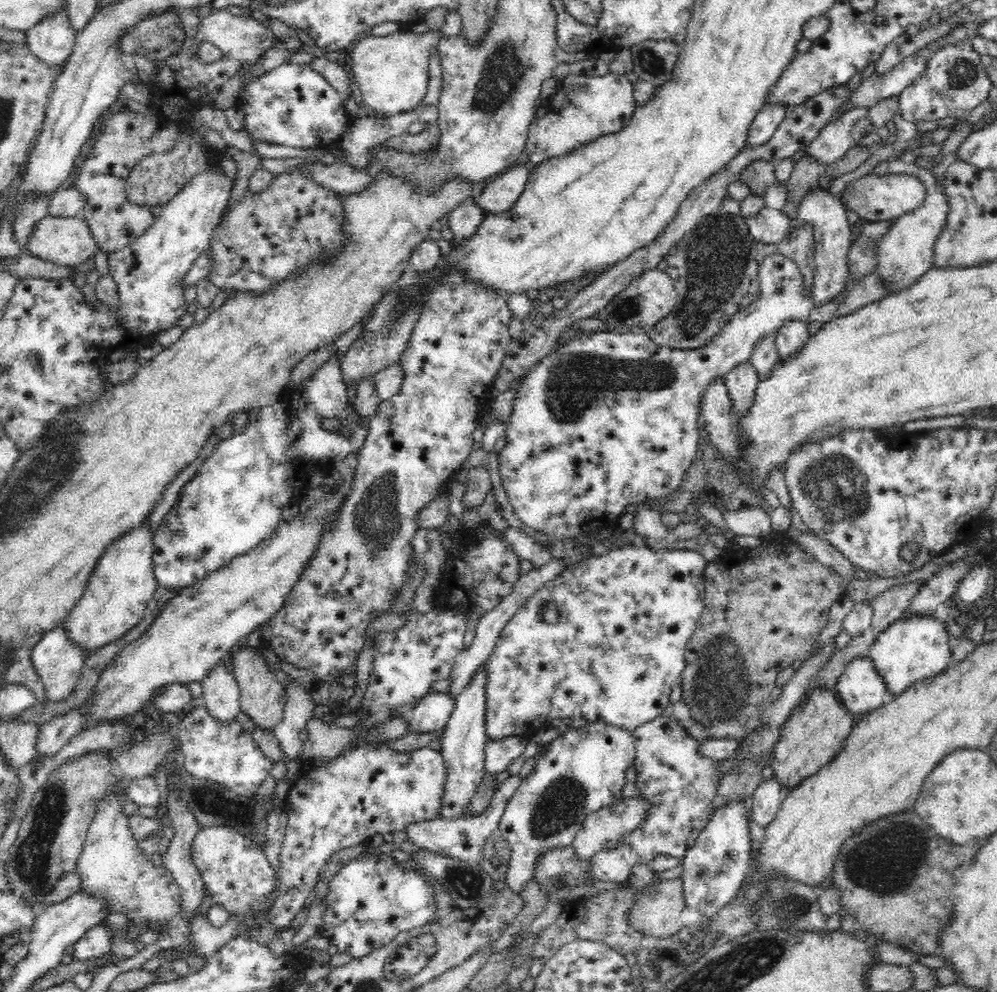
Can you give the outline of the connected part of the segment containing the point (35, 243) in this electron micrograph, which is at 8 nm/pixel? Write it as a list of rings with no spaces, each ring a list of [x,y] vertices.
[[[49,214],[34,226],[34,232],[30,234],[26,247],[30,249],[30,254],[34,257],[69,267],[90,260],[100,249],[92,236],[90,226],[82,216],[62,218]]]

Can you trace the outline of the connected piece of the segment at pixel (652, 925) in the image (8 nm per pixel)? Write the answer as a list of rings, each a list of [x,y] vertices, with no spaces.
[[[681,877],[676,880],[666,880],[656,886],[650,886],[648,892],[644,890],[638,896],[638,902],[634,910],[630,910],[629,925],[634,930],[639,930],[647,936],[656,936],[657,938],[668,938],[676,934],[682,928],[680,922],[681,913],[685,909],[686,902],[683,895],[683,880]]]

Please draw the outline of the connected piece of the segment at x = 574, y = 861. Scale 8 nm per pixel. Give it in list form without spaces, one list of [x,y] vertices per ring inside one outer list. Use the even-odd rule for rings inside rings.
[[[572,845],[552,850],[548,855],[542,855],[536,862],[534,880],[539,884],[541,890],[547,894],[551,902],[568,900],[576,902],[582,898],[590,898],[597,894],[594,888],[594,873],[590,869],[592,859],[580,859]]]

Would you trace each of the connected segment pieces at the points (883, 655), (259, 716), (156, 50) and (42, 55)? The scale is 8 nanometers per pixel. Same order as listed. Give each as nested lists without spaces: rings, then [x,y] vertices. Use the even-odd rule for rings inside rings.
[[[910,616],[898,618],[890,624],[884,632],[880,632],[876,642],[870,648],[869,657],[872,659],[878,674],[884,679],[887,690],[893,696],[902,694],[910,684],[918,680],[938,676],[948,667],[948,660],[952,656],[952,649],[948,645],[948,629],[936,617]]]
[[[246,646],[227,660],[240,687],[240,710],[250,716],[256,726],[272,730],[280,724],[285,711],[286,687],[276,679],[275,671],[256,648]]]
[[[168,11],[148,16],[132,26],[120,38],[120,51],[126,54],[142,55],[156,62],[173,55],[184,42],[182,20],[178,11]]]
[[[62,8],[29,28],[26,36],[26,45],[32,54],[55,68],[65,64],[73,53],[77,32],[72,28],[67,11]]]

